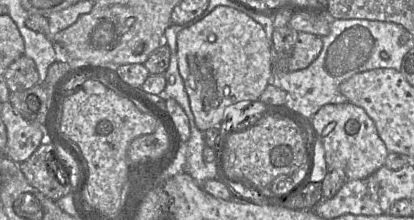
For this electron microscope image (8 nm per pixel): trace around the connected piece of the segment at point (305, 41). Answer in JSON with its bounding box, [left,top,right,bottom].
[277,32,323,72]

